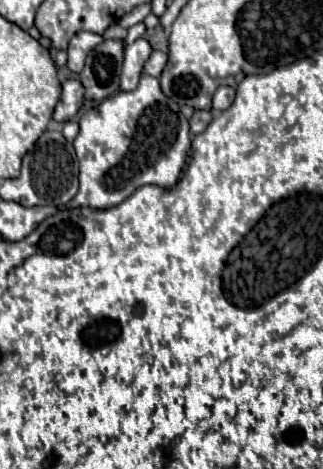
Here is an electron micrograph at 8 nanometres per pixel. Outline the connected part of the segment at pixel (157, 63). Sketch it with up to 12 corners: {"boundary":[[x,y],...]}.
{"boundary":[[153,51],[143,73],[161,77],[167,55]]}

